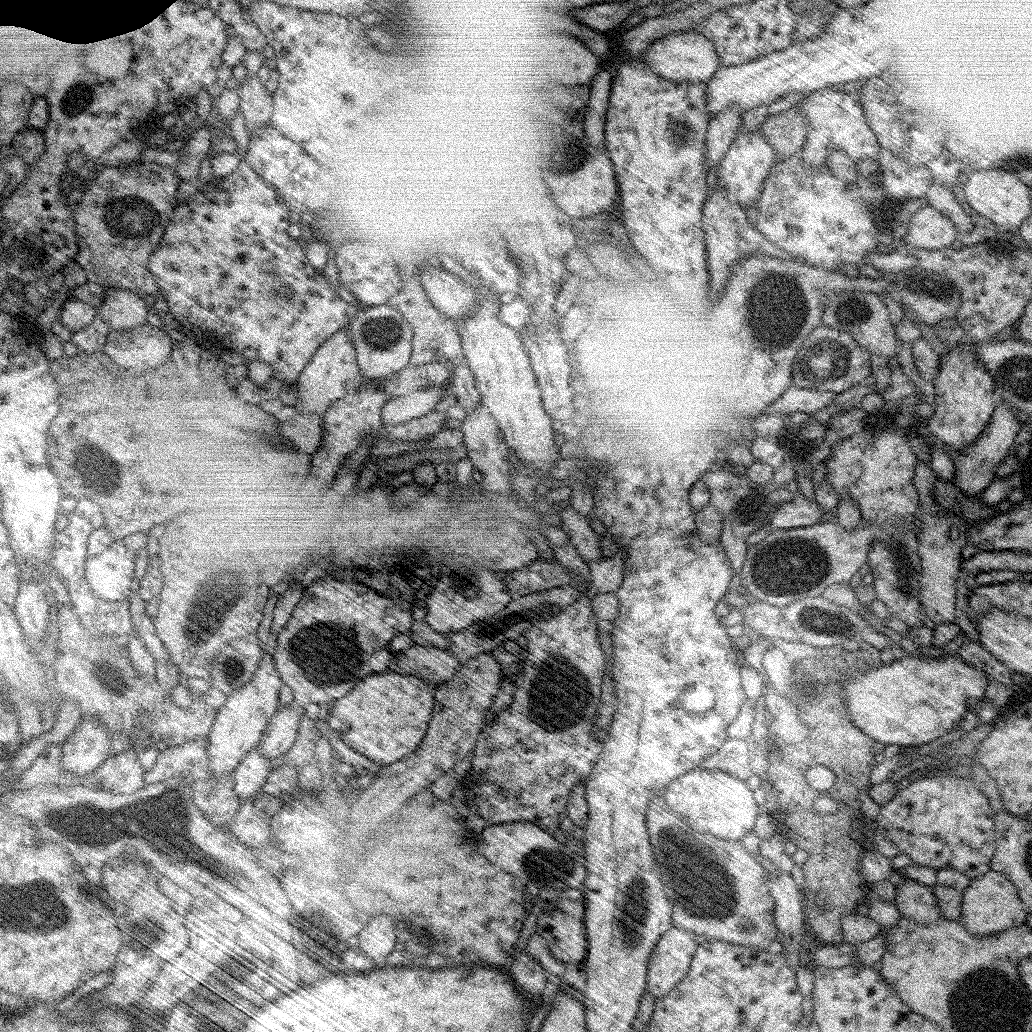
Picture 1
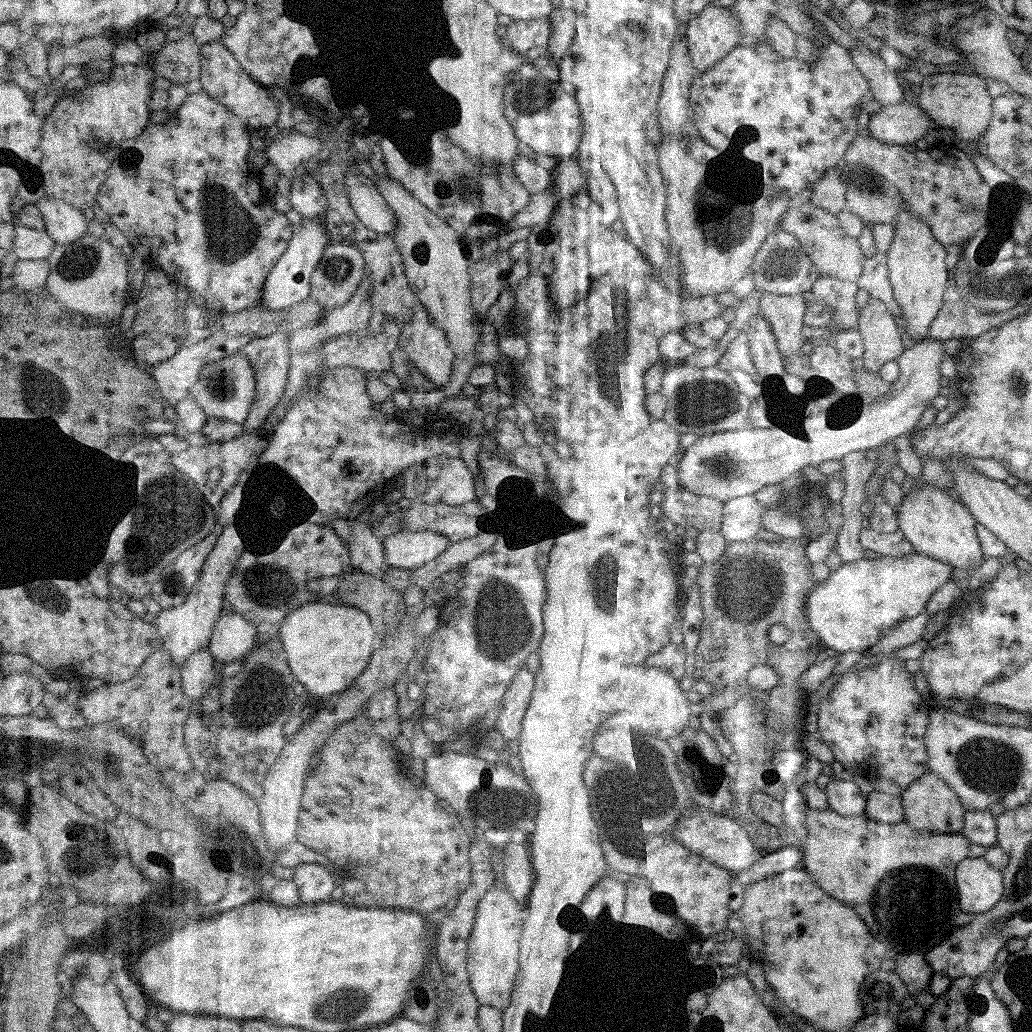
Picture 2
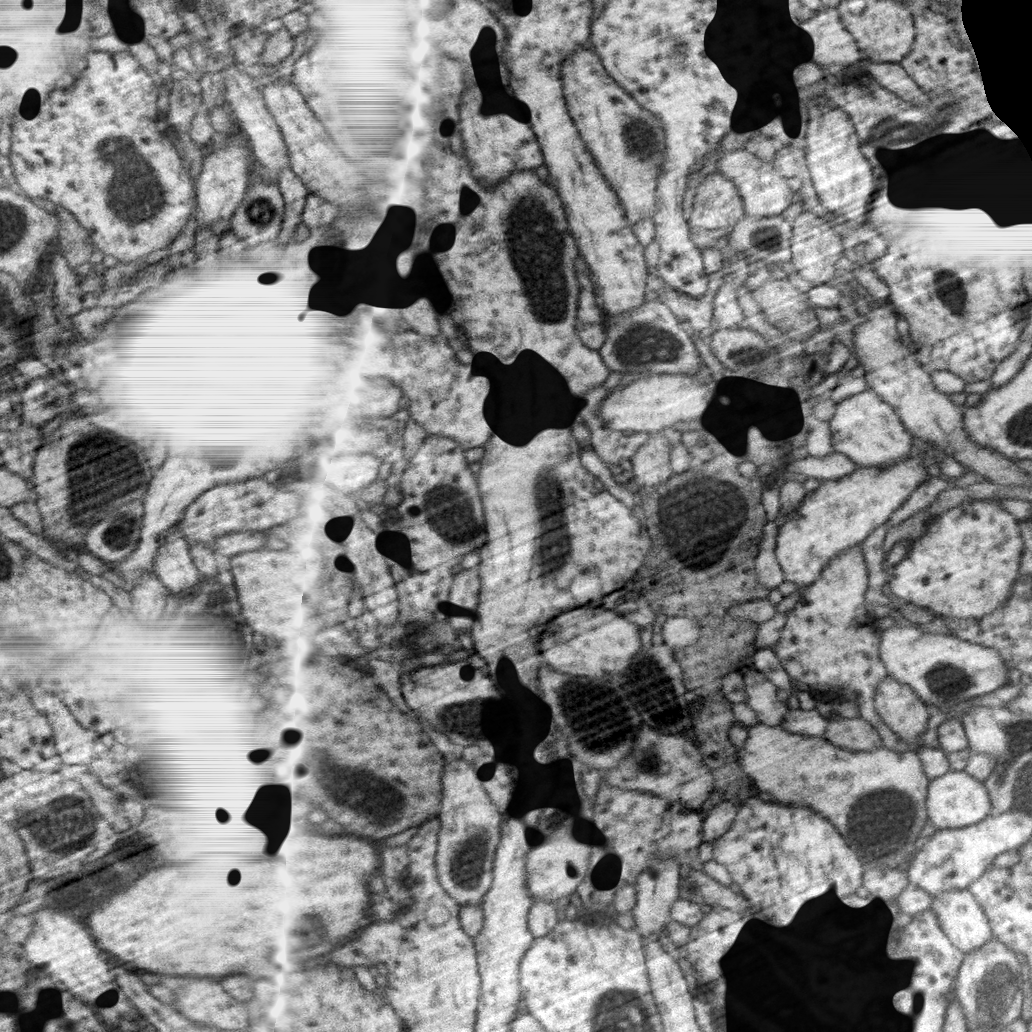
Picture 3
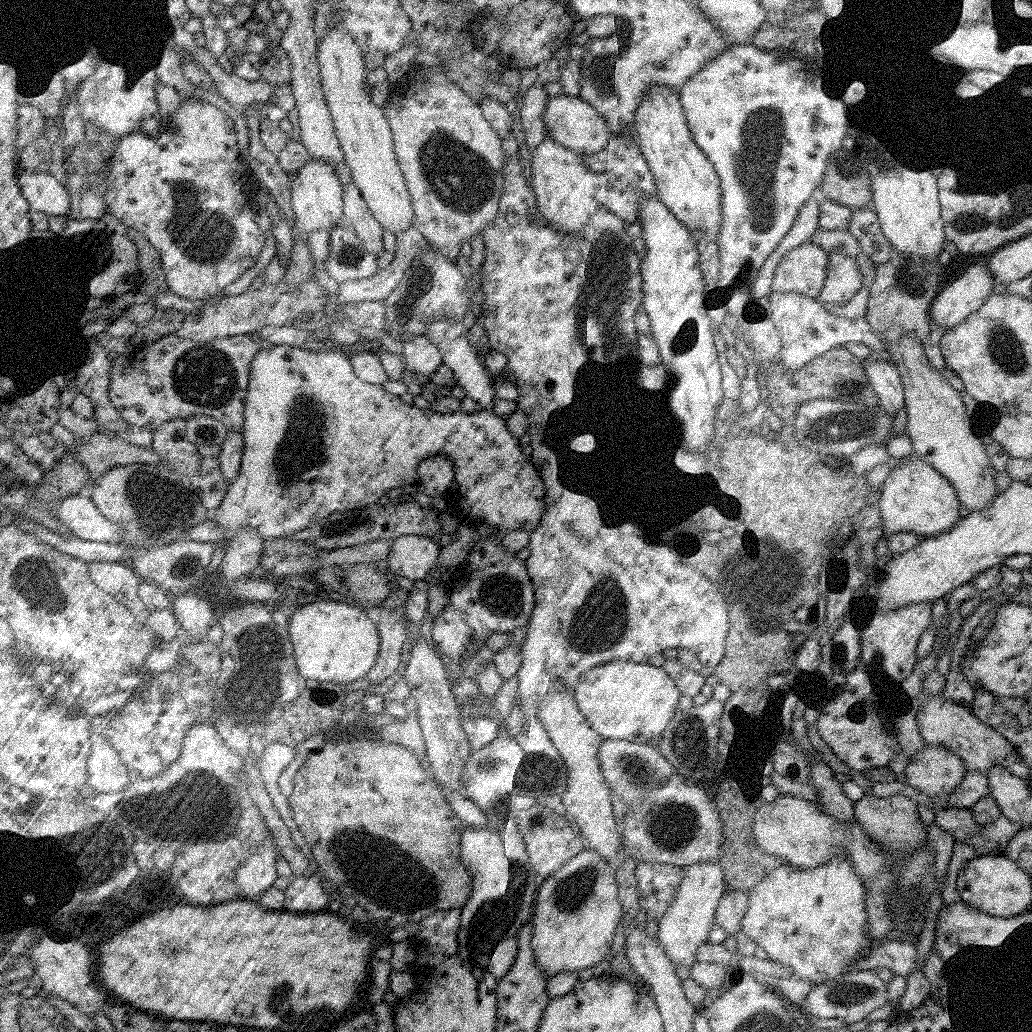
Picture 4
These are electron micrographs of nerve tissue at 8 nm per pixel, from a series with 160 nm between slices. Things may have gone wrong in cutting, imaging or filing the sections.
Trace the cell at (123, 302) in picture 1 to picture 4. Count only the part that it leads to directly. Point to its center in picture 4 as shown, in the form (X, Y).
(45, 193)

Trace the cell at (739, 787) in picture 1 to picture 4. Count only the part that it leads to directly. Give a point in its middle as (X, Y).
(626, 701)

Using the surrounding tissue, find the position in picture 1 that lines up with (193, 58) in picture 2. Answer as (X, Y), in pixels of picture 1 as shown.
(235, 128)

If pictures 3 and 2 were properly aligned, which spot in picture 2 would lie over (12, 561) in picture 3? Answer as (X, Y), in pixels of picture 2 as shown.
(68, 595)

